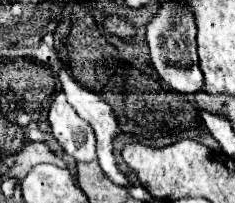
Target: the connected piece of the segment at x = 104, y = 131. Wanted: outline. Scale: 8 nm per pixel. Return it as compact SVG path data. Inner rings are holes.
M61 64L59 68L59 80L61 80L61 88L67 96L67 102L75 108L75 112L87 120L97 136L97 156L99 156L99 164L103 168L103 172L111 178L111 182L119 184L119 186L129 186L127 178L117 170L115 158L113 158L113 138L119 132L117 120L111 112L111 106L107 102L103 102L95 92L79 86L69 72L65 70L65 66Z

